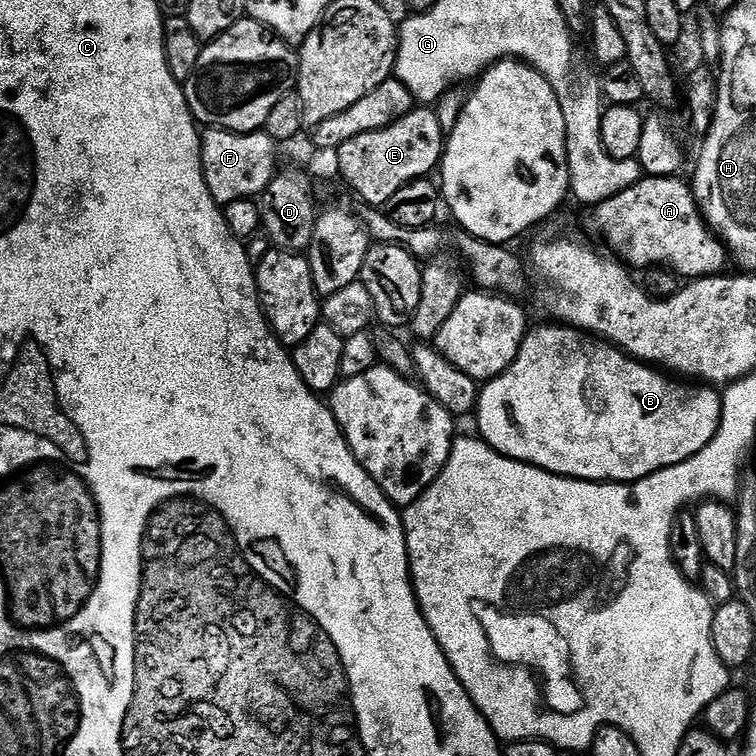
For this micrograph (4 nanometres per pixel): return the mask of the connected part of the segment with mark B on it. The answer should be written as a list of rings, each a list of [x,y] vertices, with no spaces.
[[[548,322],[545,328],[529,331],[525,336],[516,361],[500,376],[487,381],[479,389],[479,403],[474,411],[474,421],[480,427],[479,435],[484,443],[489,444],[496,452],[509,456],[512,460],[520,460],[524,464],[532,464],[552,472],[556,476],[568,476],[572,480],[594,480],[597,482],[631,482],[641,480],[663,468],[681,464],[686,458],[698,454],[702,450],[700,444],[700,386],[688,382],[677,382],[669,378],[663,371],[649,366],[639,360],[633,360],[626,352],[578,328],[561,326],[556,322]]]

